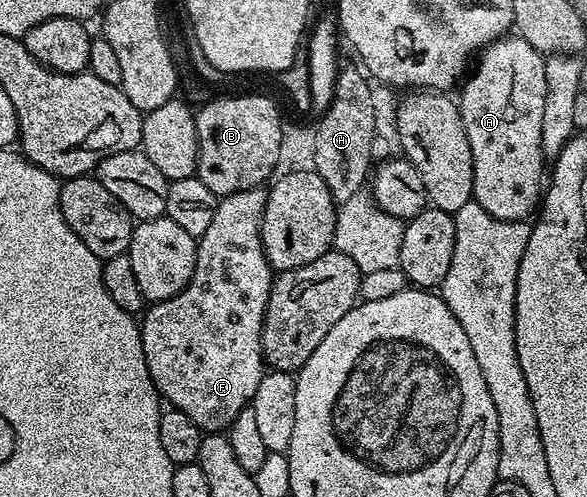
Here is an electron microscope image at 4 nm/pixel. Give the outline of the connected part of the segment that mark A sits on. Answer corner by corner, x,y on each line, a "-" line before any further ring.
520,37
509,38
495,39
480,52
476,60
477,68
476,63
472,68
473,76
471,71
468,78
460,84
459,106
463,117
463,129
467,133
467,145
473,158
472,202
478,203
483,211
491,213
491,217
499,217
499,221
519,223
528,220
528,215
532,216
538,210
543,199
547,160
541,152
541,134
543,105
547,105
547,73
546,56
527,45
527,41

